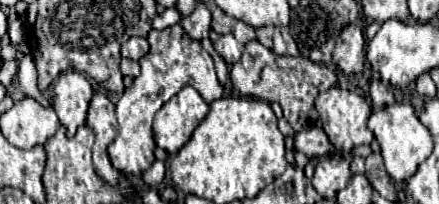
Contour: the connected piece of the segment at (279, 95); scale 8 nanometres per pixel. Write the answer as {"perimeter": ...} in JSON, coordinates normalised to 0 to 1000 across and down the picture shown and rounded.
{"perimeter":[[[569,201],[556,221],[551,289],[524,348],[533,426],[556,475],[597,485],[610,505],[638,505],[647,544],[647,583],[665,613],[670,642],[692,642],[715,623],[724,593],[724,544],[715,525],[715,485],[729,446],[765,417],[770,377],[733,309],[715,309],[697,279],[661,279],[661,270],[629,270],[606,240],[588,201]]]}

